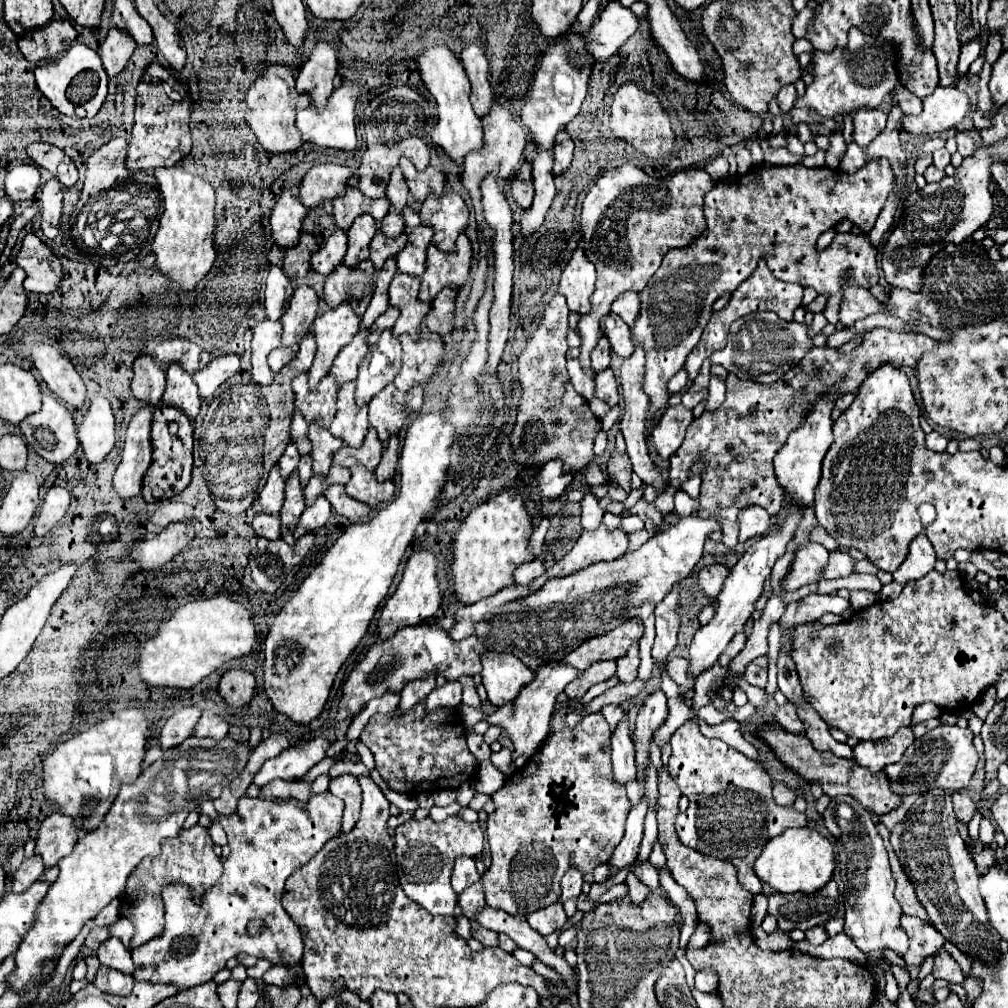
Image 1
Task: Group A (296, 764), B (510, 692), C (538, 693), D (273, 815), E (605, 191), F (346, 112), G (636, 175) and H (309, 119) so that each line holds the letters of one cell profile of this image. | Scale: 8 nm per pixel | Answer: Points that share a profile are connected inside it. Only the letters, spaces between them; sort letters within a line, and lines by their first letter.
A
B
C
D
E G
F H

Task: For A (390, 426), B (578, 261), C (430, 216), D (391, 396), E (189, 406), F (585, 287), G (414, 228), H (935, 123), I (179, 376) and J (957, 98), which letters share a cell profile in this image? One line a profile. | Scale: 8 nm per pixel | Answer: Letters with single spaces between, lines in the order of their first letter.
A D
B F
C
E I
G
H J

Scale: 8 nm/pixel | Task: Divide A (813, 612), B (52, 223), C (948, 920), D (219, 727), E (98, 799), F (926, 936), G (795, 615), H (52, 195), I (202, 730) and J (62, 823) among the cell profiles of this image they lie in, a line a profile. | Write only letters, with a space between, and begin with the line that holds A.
A G
B H
C
D I
E
F
J

